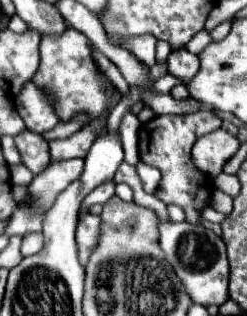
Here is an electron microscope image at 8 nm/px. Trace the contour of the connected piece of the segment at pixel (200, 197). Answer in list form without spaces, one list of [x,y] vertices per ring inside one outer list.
[[[211,110],[191,112],[191,114],[165,114],[155,116],[147,124],[143,124],[139,132],[139,159],[157,167],[162,174],[159,188],[155,196],[165,204],[177,204],[185,208],[187,220],[199,222],[201,208],[207,206],[211,196],[211,180],[201,174],[191,162],[191,146],[197,138],[221,128],[221,118],[217,118]]]

